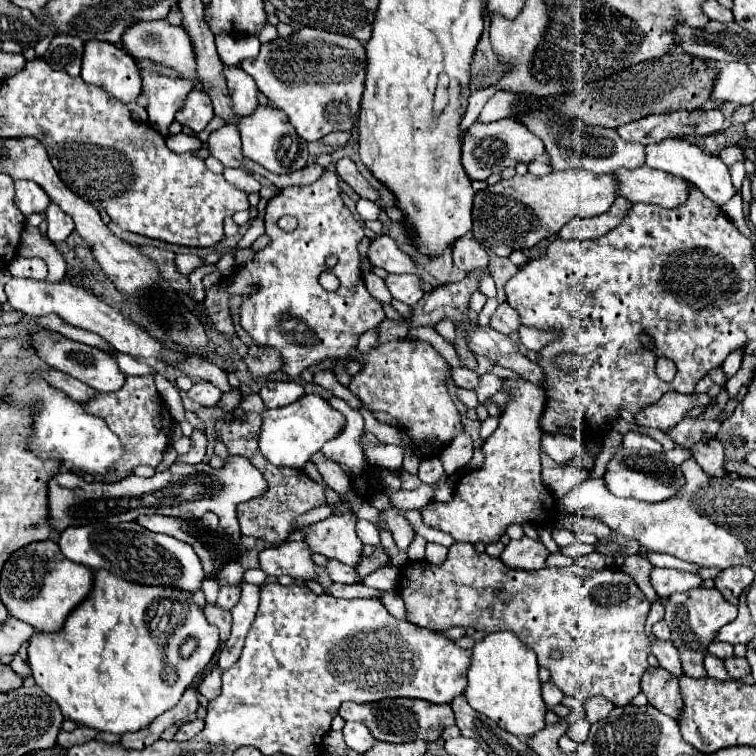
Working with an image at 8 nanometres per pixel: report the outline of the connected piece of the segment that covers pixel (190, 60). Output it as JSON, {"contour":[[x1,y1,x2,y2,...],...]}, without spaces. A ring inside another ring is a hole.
{"contour":[[166,19,134,23,128,31,124,31,122,45,134,59,150,59,156,65,174,69,178,77,192,79,192,83,196,83,194,89,204,89,200,79,196,79,196,53,192,51,192,39,188,39,188,31,184,31,182,25,170,25]]}

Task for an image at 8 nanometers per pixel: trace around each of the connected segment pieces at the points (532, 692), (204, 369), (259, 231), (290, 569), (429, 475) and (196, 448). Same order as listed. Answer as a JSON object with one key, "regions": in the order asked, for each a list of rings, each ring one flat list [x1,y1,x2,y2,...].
{"regions":[[[512,631,488,633,474,645,472,651,474,655,468,669,468,687,464,691,470,707,490,717,522,741,544,729,546,705,540,693,536,653,528,649]],[[190,357,190,359,186,359,186,361,180,361,176,367,182,369,182,371,184,371,186,375,190,375,190,377,196,377,196,379,204,379,204,381,214,383,214,385,220,387,224,393,234,391,232,385,228,383,226,371,222,371,220,367,216,367,214,363,210,363,210,361,206,361,206,359]],[[260,213,256,219,252,219,246,235,238,241,238,247,236,247,236,249,246,249,246,247,250,247,260,235,264,235,264,215,262,215,262,213]],[[304,541,298,543,282,543,276,547,268,547,258,555,260,569,266,575,290,575,294,579,314,579,314,561,310,559,312,553]],[[434,457,422,459,420,469,418,469,418,477,422,483,436,483,442,475,444,475,444,469,442,469,442,463,438,457,436,459]],[[194,429,190,439,192,439,190,451,186,455,180,455,178,461,182,461,182,463,200,463,204,459,204,455,206,455,206,433]]]}

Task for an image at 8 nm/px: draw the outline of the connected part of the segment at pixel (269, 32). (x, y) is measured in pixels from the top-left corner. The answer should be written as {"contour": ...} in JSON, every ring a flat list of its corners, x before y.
{"contour":[[266,23,266,25,256,33,256,37,258,37,258,41,260,41,260,43,270,43,272,39,276,39,276,37,278,37,278,31,276,31,276,27,274,27,274,25]]}

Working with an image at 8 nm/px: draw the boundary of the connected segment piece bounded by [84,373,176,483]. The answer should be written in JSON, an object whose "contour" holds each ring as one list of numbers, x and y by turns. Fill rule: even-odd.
{"contour":[[150,373,142,377,126,375,124,389,114,391,114,393,96,391,96,399,90,399,88,403,84,403,84,409,90,415,104,419,110,431,118,435,120,443,124,443,124,459,120,459,120,463,116,465,116,471,112,471,112,479,108,479,110,483,128,477,136,465,160,465,162,463,164,451,170,447,170,435,176,423,166,403,156,391,154,375]]}

